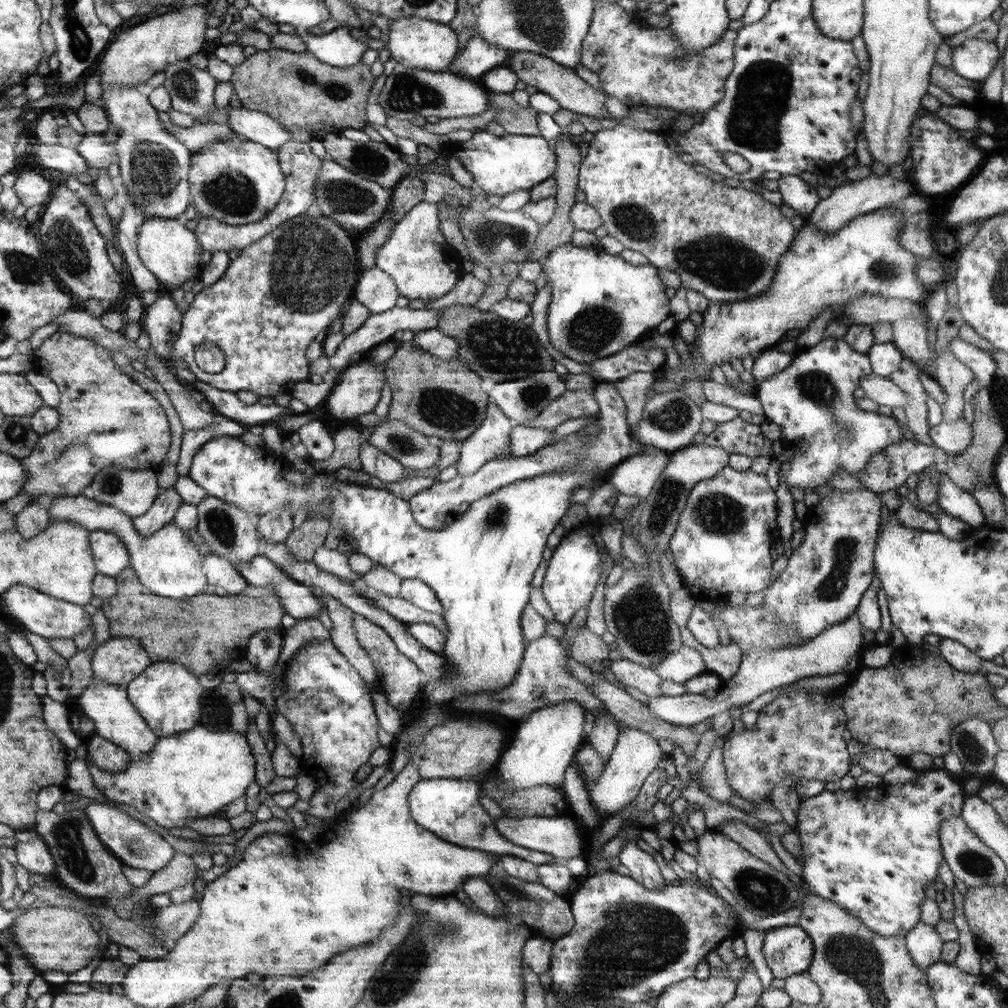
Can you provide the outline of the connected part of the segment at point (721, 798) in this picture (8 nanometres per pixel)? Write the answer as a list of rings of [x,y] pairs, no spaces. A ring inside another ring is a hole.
[[[718,736],[713,743],[710,755],[701,769],[704,782],[704,793],[716,798],[721,803],[730,804],[729,799],[736,795],[726,779],[726,768],[723,762],[725,737]]]

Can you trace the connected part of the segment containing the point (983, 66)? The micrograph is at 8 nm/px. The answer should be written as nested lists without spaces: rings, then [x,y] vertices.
[[[962,39],[960,46],[952,48],[952,70],[967,78],[968,80],[981,82],[988,78],[991,73],[996,74],[995,67],[997,66],[1000,57],[1003,53],[998,51],[996,42],[988,42],[983,39]]]

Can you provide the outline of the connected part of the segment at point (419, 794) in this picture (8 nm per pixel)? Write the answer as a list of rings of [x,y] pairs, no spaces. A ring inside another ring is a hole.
[[[448,777],[447,779],[420,779],[408,795],[412,818],[421,827],[430,829],[435,835],[446,842],[462,848],[492,852],[498,855],[514,855],[528,862],[537,864],[552,864],[558,862],[550,854],[530,850],[509,841],[498,829],[480,805],[482,788],[479,782]]]

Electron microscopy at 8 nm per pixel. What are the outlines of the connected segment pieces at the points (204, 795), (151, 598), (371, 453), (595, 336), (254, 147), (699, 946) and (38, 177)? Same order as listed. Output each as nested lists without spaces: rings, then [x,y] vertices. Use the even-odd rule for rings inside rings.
[[[196,726],[194,730],[190,730],[190,732],[182,732],[182,734],[159,737],[157,743],[155,744],[155,748],[151,750],[151,754],[147,754],[144,758],[139,758],[138,760],[131,761],[131,764],[125,768],[122,772],[118,774],[109,774],[105,770],[98,768],[95,764],[86,759],[89,764],[89,771],[94,779],[94,784],[96,788],[102,792],[104,796],[112,801],[118,801],[120,803],[126,803],[132,806],[132,808],[136,808],[138,812],[142,812],[146,816],[155,820],[160,826],[163,826],[167,829],[172,829],[174,827],[185,827],[185,818],[190,817],[210,817],[213,812],[224,808],[227,804],[234,802],[237,798],[241,796],[245,796],[246,790],[248,790],[248,785],[252,784],[255,781],[256,767],[255,767],[255,756],[253,755],[252,750],[252,742],[249,741],[243,734],[240,734],[237,730],[223,730],[223,731],[212,731],[208,730],[208,728],[204,728],[204,726]]]
[[[131,566],[117,576],[117,584],[116,594],[104,599],[100,608],[109,620],[111,637],[137,640],[154,662],[183,664],[196,676],[208,673],[208,652],[210,668],[220,670],[220,674],[229,670],[234,660],[242,660],[246,644],[255,632],[280,628],[282,616],[287,613],[279,596],[268,588],[228,598],[204,593],[175,599],[150,592]]]
[[[369,443],[361,444],[360,463],[362,471],[384,483],[411,478],[410,469],[406,469],[398,460]]]
[[[572,242],[563,244],[555,248],[552,252],[546,255],[546,258],[540,261],[543,272],[547,274],[547,280],[552,284],[552,299],[547,311],[547,331],[550,337],[550,342],[556,350],[560,350],[564,356],[576,360],[576,362],[590,364],[593,360],[603,359],[623,350],[628,346],[628,342],[632,344],[638,336],[642,336],[648,328],[658,326],[660,322],[664,322],[670,316],[670,306],[668,306],[668,296],[664,294],[663,279],[659,276],[659,269],[655,265],[634,266],[626,262],[618,255],[606,254],[601,248],[597,246],[580,247],[574,245]]]
[[[243,137],[197,150],[192,157],[190,183],[198,216],[214,217],[232,226],[264,219],[280,204],[287,188],[278,152]]]
[[[613,870],[587,875],[568,898],[575,926],[566,936],[554,941],[550,953],[551,988],[556,990],[557,999],[562,1003],[578,1003],[591,997],[612,997],[632,1003],[644,1002],[663,994],[672,984],[694,977],[698,962],[717,950],[720,940],[740,932],[730,905],[716,891],[704,888],[709,885],[706,880],[694,884],[678,879],[666,882],[666,888],[656,891],[644,888],[634,877],[622,876]]]
[[[35,171],[19,172],[19,179],[15,186],[20,199],[26,208],[32,208],[50,202],[56,181]]]

